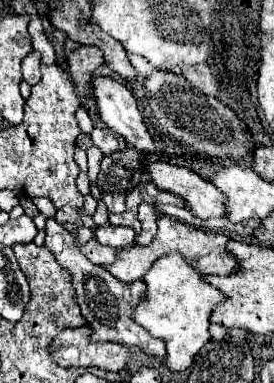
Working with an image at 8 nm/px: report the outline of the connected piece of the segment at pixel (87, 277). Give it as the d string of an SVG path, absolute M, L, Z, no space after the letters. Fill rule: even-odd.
M50 218L46 224L44 246L50 252L54 252L58 264L66 266L66 270L72 274L80 314L86 318L86 324L92 328L90 338L94 342L116 342L116 344L136 346L136 348L142 348L146 354L162 356L162 352L164 352L162 340L154 340L144 328L138 328L130 320L134 308L142 300L142 292L146 292L146 284L142 284L142 280L132 282L132 284L122 284L116 276L106 272L102 266L90 264L90 260L86 260L86 256L82 256L82 252L78 252L78 244L82 244L82 240L90 240L90 238L92 238L92 230L86 226L82 226L78 230L78 238L72 238L70 232L66 232L54 218Z

